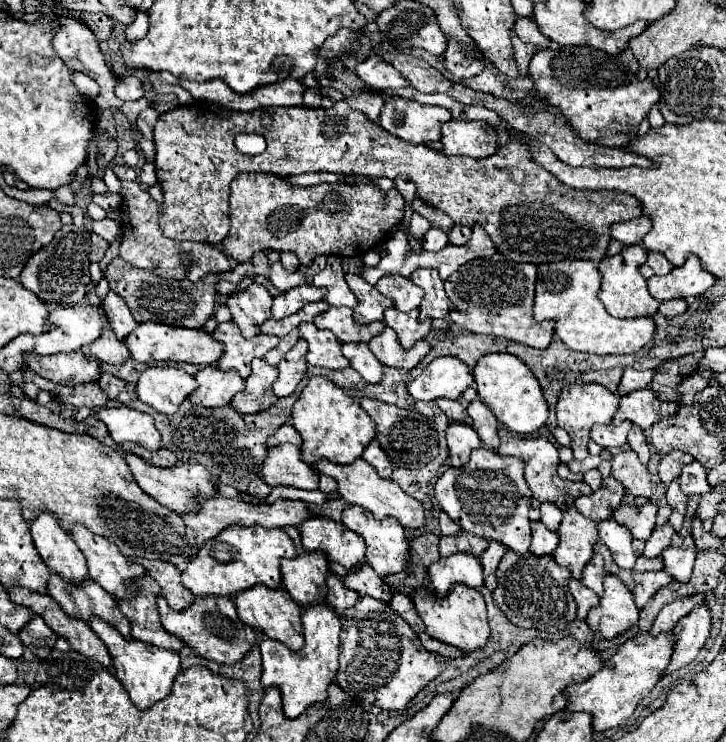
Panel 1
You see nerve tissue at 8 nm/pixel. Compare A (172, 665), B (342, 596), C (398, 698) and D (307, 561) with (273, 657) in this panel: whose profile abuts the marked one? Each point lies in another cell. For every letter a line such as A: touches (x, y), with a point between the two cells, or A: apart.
A: apart
B: touches (333, 609)
C: touches (338, 649)
D: touches (314, 604)

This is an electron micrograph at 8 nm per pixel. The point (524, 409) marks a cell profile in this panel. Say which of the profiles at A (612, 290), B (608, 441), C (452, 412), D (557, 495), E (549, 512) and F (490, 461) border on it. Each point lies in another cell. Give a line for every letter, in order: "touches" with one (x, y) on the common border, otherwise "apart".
A: apart
B: apart
C: apart
D: touches (514, 433)
E: apart
F: apart

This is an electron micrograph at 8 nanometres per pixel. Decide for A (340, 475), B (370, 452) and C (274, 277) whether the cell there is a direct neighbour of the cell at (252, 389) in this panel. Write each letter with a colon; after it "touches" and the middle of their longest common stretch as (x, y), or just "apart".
A: apart
B: apart
C: apart

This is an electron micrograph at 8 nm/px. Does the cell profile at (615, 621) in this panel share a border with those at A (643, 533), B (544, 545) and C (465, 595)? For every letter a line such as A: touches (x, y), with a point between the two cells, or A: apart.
A: apart
B: apart
C: apart

